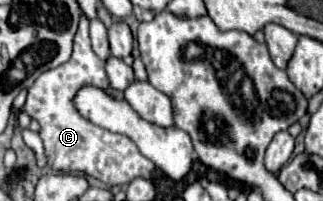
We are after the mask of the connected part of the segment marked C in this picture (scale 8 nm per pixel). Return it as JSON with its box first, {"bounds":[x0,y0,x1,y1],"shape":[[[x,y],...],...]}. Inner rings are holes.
{"bounds":[22,17,154,185],"shape":[[[82,17],[78,33],[74,37],[74,53],[70,61],[42,73],[28,89],[28,99],[22,107],[22,111],[26,111],[32,119],[40,123],[40,137],[44,141],[48,167],[64,173],[78,171],[84,175],[92,175],[106,185],[128,185],[134,177],[150,179],[154,163],[138,151],[134,141],[130,141],[126,135],[110,133],[78,115],[72,105],[72,97],[82,85],[98,85],[122,99],[122,93],[110,89],[104,73],[104,61],[98,59],[90,47],[86,17]]]}

